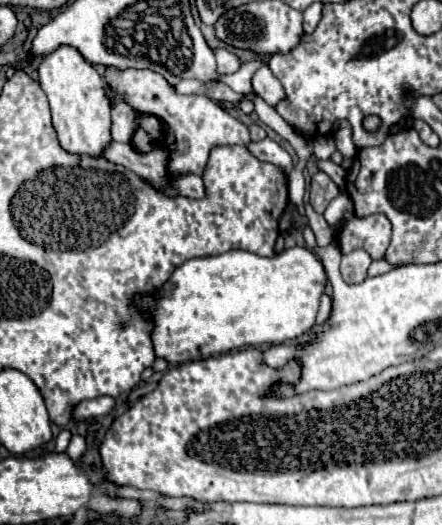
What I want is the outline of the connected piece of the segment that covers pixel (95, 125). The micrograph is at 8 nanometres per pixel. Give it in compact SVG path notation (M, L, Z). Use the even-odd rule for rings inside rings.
M61 45L57 47L53 53L49 53L49 57L43 57L39 63L39 85L45 91L49 105L51 105L51 115L53 115L53 127L57 131L59 143L65 151L69 153L77 153L77 155L91 155L91 157L99 157L103 147L111 141L111 117L109 117L109 95L107 95L107 87L105 87L105 79L97 73L97 69L85 61L85 57L81 57L81 53L69 45Z

